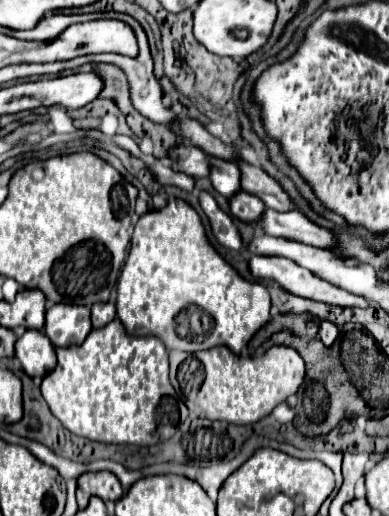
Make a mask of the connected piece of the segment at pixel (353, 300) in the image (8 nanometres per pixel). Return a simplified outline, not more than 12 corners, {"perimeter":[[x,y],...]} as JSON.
{"perimeter":[[252,256],[256,278],[334,306],[368,308],[364,296],[336,288],[296,262]]}

